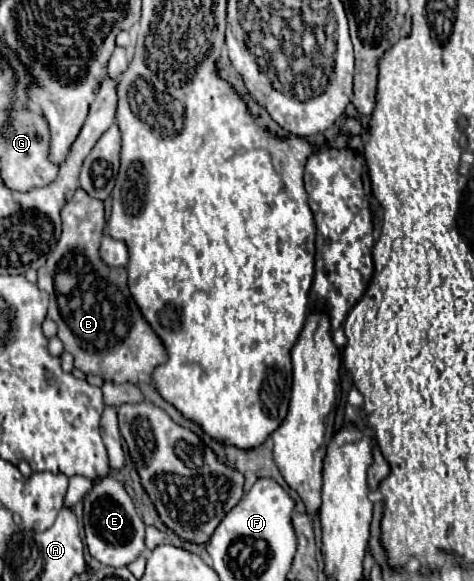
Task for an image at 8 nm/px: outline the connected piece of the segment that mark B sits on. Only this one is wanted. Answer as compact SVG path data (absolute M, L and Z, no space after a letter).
M77 189L75 195L63 205L61 211L63 233L55 247L55 251L47 257L47 263L37 271L37 287L49 295L49 311L51 317L59 325L57 337L63 341L65 351L75 357L75 367L83 373L99 375L111 383L139 383L139 375L149 375L153 369L167 361L167 349L153 327L145 321L139 305L129 293L127 287L127 269L125 267L109 267L99 257L99 243L105 229L105 211L103 201L89 197L83 189Z

